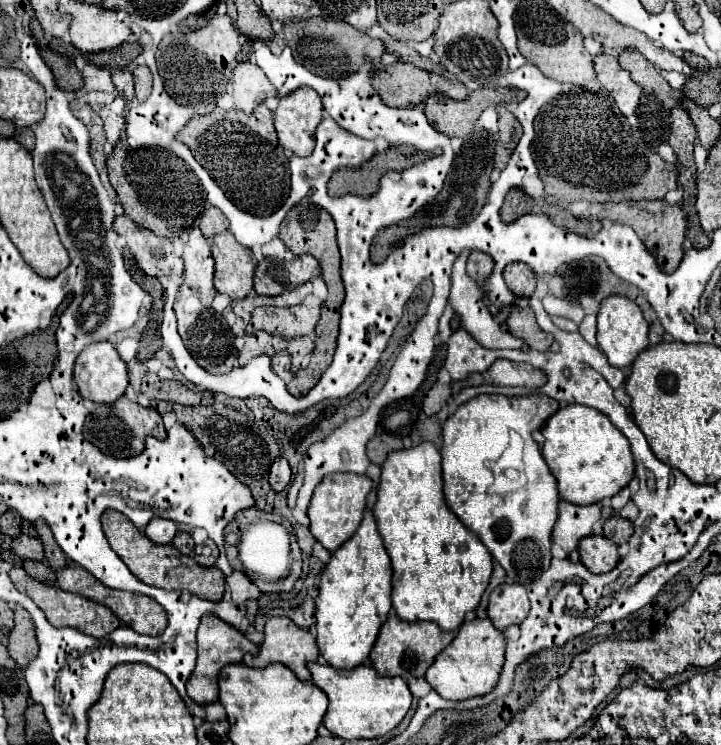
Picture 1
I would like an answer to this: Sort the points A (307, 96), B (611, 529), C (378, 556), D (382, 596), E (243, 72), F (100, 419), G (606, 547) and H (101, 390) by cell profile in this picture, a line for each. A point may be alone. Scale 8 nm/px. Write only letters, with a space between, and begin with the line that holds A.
A
B
C D
E
F
G
H

